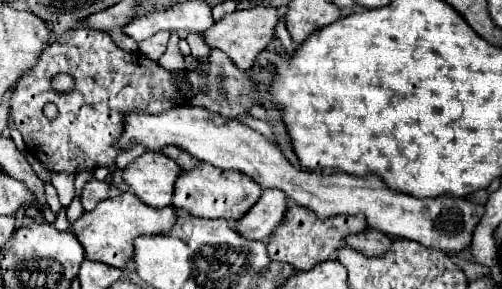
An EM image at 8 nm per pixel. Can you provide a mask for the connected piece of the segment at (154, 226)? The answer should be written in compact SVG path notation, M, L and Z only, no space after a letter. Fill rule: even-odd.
M124 192L120 196L102 200L92 212L84 212L84 216L72 224L72 230L80 240L80 244L84 246L88 260L104 262L114 268L124 268L124 264L134 258L134 240L140 234L168 232L176 224L176 218L178 214L174 206L156 210L144 204L140 198L136 198L136 194Z

